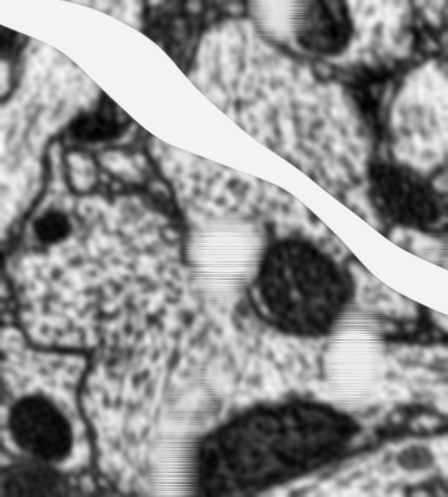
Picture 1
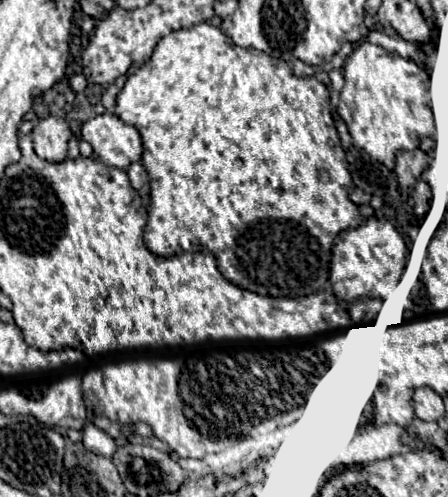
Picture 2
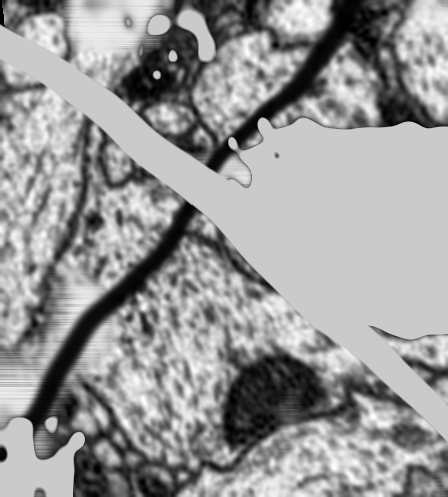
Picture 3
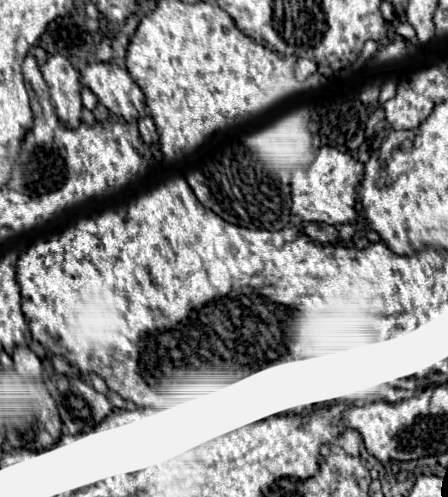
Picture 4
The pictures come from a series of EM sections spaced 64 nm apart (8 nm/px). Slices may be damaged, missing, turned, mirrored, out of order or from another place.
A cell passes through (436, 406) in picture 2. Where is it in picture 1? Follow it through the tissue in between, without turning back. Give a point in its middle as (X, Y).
(420, 424)

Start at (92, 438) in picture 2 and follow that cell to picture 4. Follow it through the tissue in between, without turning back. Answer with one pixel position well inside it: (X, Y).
(25, 362)

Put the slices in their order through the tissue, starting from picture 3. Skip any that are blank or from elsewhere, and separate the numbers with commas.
3, 1, 4, 2

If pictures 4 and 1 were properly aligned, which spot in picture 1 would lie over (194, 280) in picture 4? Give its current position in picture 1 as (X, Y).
(244, 381)

